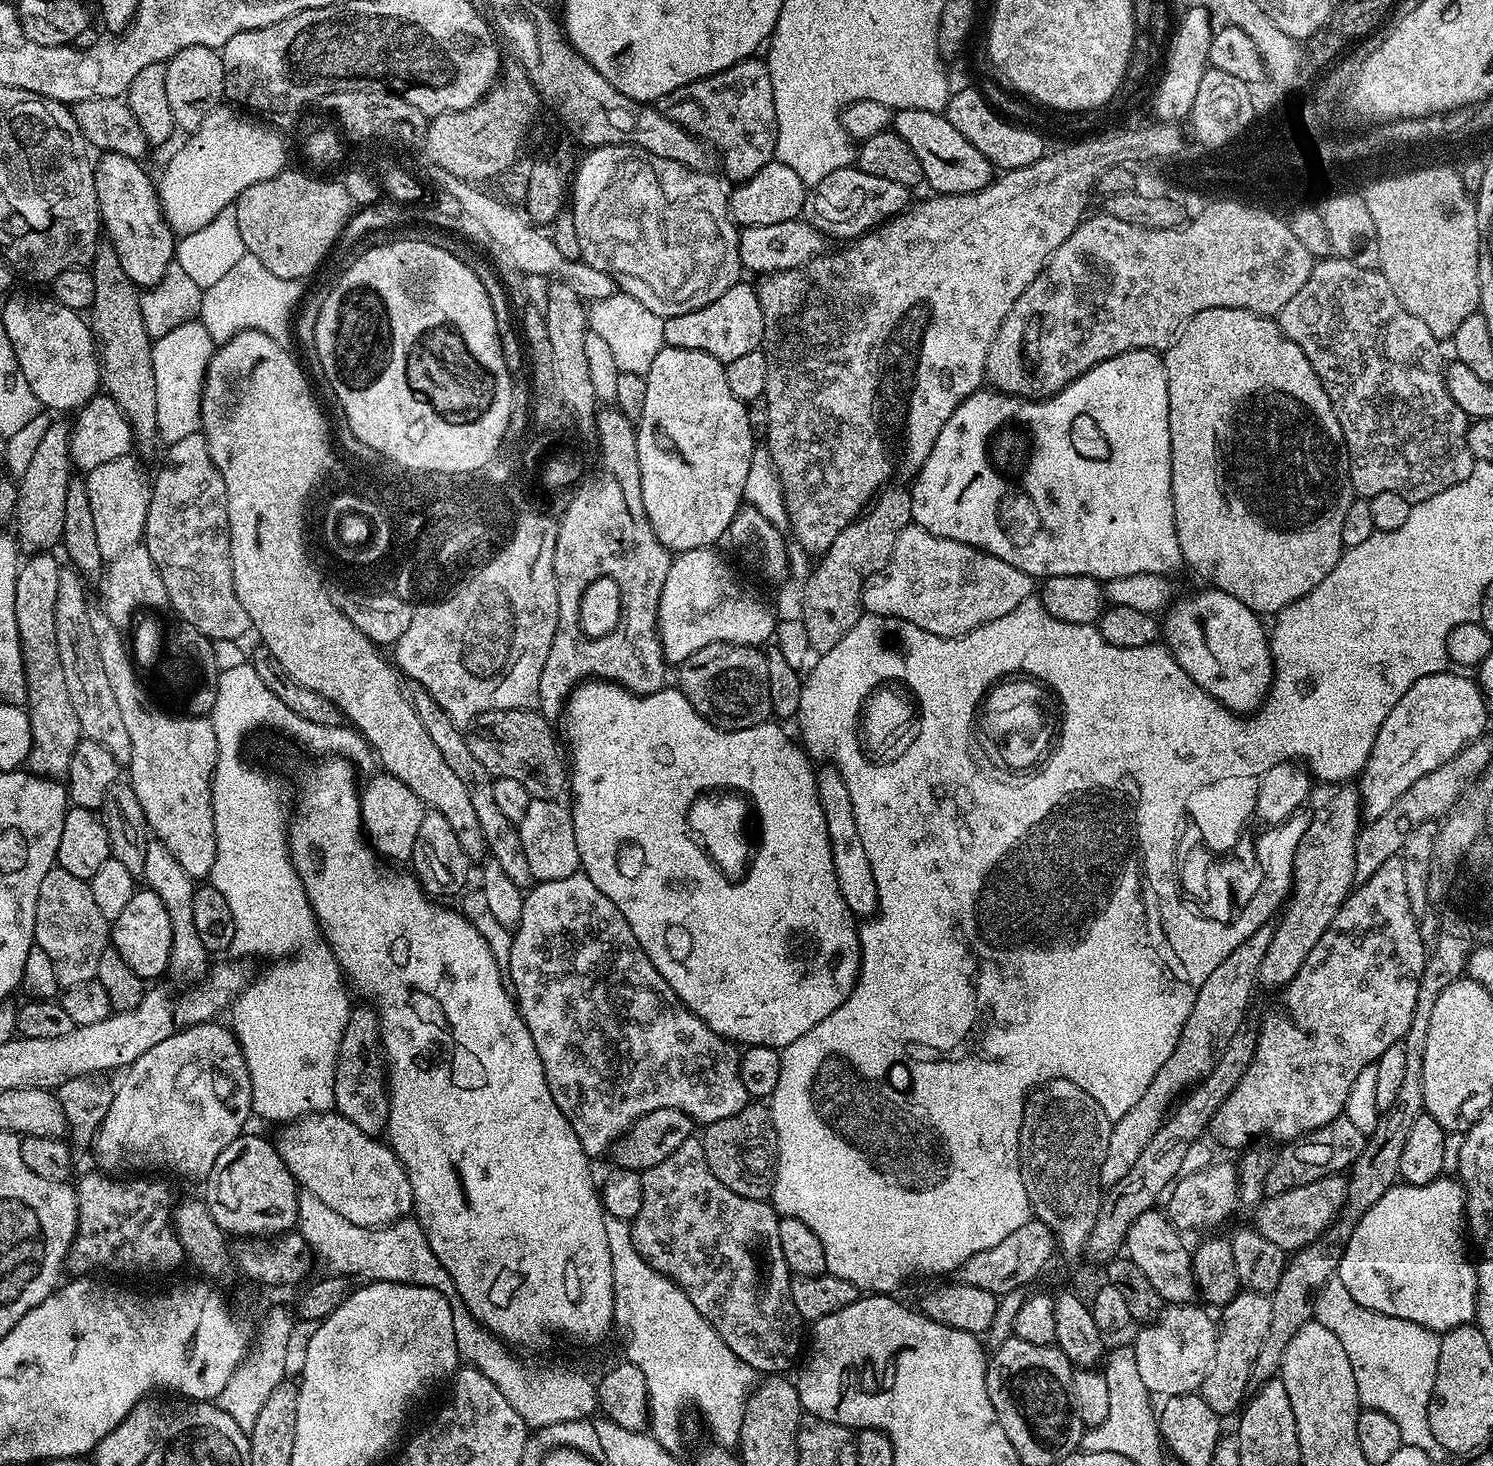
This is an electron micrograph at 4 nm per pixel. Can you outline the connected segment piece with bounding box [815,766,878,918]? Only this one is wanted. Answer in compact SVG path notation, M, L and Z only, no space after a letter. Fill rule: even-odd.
M820 766L815 769L818 786L818 806L822 808L822 818L826 820L826 834L830 838L830 858L834 858L834 874L838 878L838 891L846 906L857 918L871 918L878 908L878 886L874 886L874 870L870 870L870 858L866 858L866 849L862 847L862 838L858 835L858 825L854 823L854 802L850 802L850 790L842 782L839 767Z

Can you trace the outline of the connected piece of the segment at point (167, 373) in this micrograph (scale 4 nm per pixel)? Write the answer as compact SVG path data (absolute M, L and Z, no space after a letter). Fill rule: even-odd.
M200 319L182 322L182 326L174 326L170 334L155 337L152 346L154 358L154 390L158 390L158 422L156 435L165 445L178 442L181 438L190 438L190 434L201 431L200 407L202 406L202 390L204 375L208 369L208 359L214 351L214 343L209 330L203 326Z

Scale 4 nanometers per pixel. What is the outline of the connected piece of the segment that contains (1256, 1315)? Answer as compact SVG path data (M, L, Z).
M1241 1290L1230 1303L1223 1305L1221 1312L1224 1313L1218 1316L1214 1366L1198 1391L1210 1410L1222 1418L1228 1418L1231 1412L1236 1414L1241 1411L1249 1395L1248 1384L1253 1383L1254 1358L1258 1358L1262 1342L1266 1342L1266 1334L1270 1331L1272 1301L1263 1292Z

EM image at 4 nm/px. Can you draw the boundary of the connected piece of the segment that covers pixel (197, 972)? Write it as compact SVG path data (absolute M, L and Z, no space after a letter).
M149 839L146 846L146 866L142 877L143 883L158 898L162 898L162 906L166 906L166 914L170 914L170 962L168 963L171 975L180 980L196 982L208 975L210 954L206 946L202 946L202 938L198 938L198 930L194 926L194 894L197 885L194 877L186 874L182 866L174 859L174 854L166 850L166 846L158 839Z

